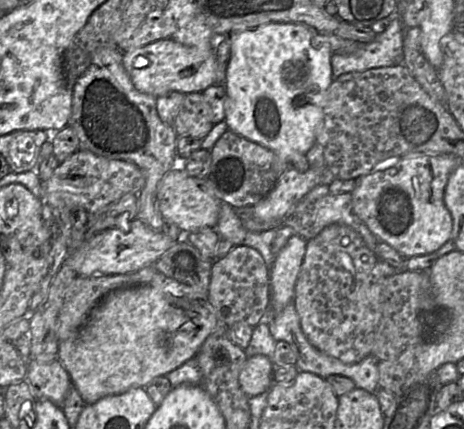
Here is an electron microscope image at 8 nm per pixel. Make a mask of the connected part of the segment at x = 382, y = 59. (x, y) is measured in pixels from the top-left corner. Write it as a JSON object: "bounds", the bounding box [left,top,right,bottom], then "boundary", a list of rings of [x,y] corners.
{"bounds":[332,16,404,80],"boundary":[[[398,16],[368,44],[348,54],[332,53],[332,80],[342,74],[402,64],[404,24]]]}

